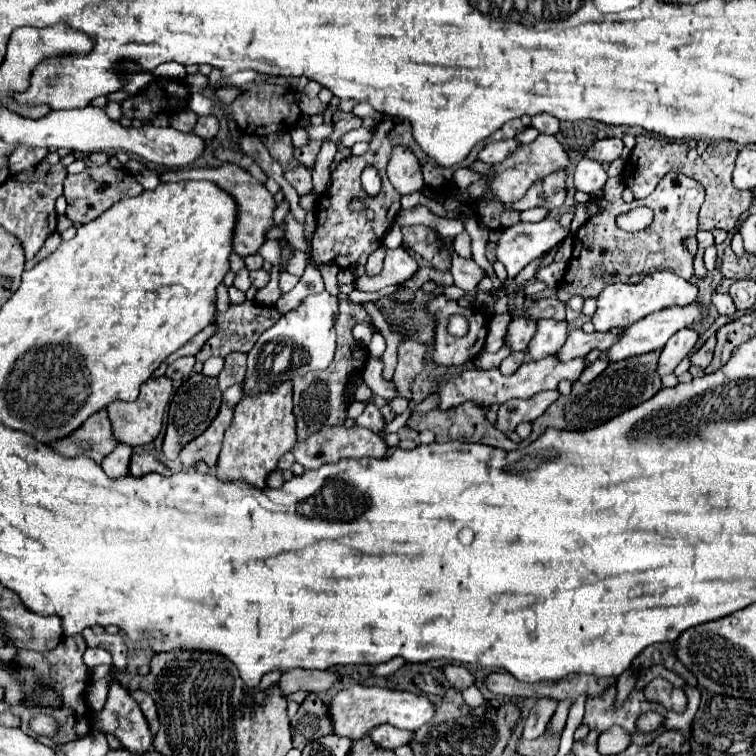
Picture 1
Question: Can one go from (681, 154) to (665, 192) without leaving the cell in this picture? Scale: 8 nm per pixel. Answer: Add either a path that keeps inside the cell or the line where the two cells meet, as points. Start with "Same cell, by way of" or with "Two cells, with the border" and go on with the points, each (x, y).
Two cells, with the border (635, 199), (647, 198), (656, 189), (661, 177), (664, 177), (668, 172), (676, 171), (692, 177), (704, 187), (706, 196), (703, 206)

